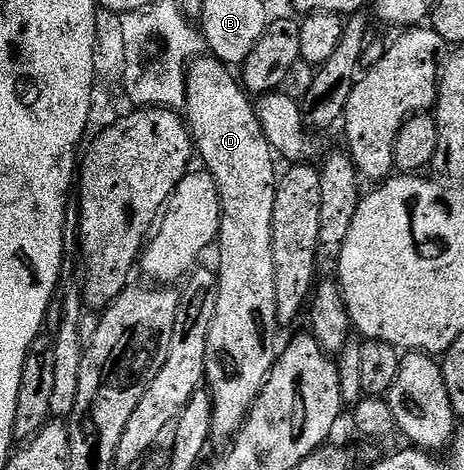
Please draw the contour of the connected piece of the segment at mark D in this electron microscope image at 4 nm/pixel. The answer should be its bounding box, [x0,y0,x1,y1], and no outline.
[184,57,280,444]

